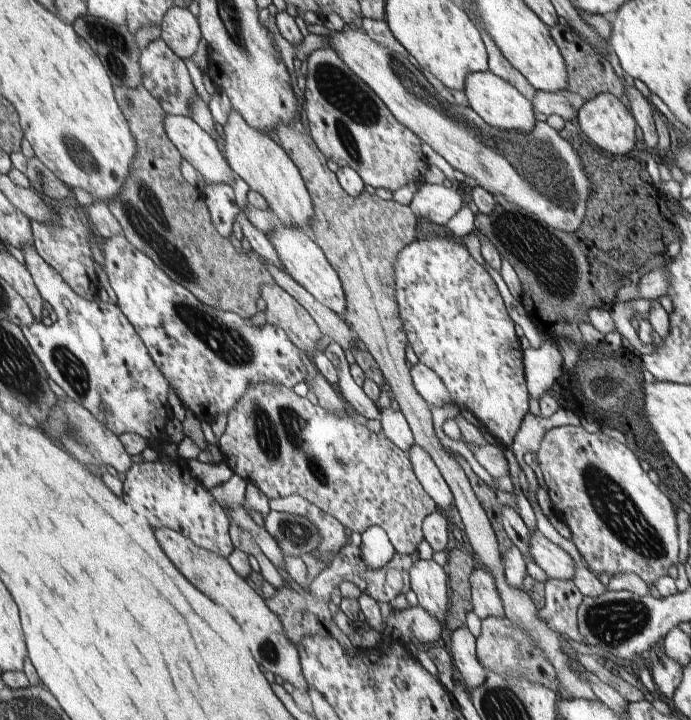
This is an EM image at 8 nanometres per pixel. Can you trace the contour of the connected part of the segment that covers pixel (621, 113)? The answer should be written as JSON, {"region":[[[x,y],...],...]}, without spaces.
{"region":[[[603,93],[587,100],[578,112],[576,124],[580,125],[594,148],[611,152],[613,155],[621,155],[625,159],[630,150],[636,146],[636,122],[628,110],[626,101],[613,94]]]}

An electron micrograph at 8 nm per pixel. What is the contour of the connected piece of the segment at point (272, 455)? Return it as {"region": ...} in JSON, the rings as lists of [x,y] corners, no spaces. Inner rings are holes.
{"region":[[[258,383],[254,387],[250,386],[238,406],[227,414],[227,426],[224,434],[217,442],[225,463],[232,469],[233,474],[241,476],[247,483],[252,482],[256,488],[259,488],[266,494],[269,499],[278,497],[287,497],[298,495],[309,500],[312,504],[318,505],[321,510],[328,512],[340,521],[348,532],[356,531],[362,534],[368,528],[375,525],[381,526],[391,538],[395,549],[399,553],[412,555],[419,548],[424,538],[423,524],[425,520],[434,511],[439,510],[435,500],[426,492],[423,484],[420,484],[419,477],[416,476],[414,469],[411,467],[411,459],[408,453],[404,452],[400,446],[391,441],[383,432],[374,433],[366,426],[356,423],[354,419],[346,416],[336,416],[332,411],[324,410],[321,406],[314,406],[307,397],[300,398],[294,394],[294,389],[285,387],[280,383]]]}

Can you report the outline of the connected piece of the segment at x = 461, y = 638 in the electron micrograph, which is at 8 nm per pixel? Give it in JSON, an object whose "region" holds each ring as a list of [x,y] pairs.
{"region":[[[466,625],[454,629],[450,636],[451,660],[468,687],[480,686],[487,677],[487,670],[477,659],[476,639]]]}

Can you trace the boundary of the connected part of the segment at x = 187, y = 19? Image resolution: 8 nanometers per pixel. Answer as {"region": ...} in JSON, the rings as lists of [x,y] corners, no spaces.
{"region":[[[171,8],[165,13],[160,26],[160,38],[182,60],[192,58],[198,50],[200,42],[200,27],[196,16],[186,8]]]}

